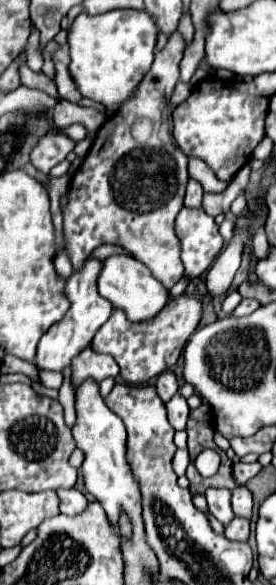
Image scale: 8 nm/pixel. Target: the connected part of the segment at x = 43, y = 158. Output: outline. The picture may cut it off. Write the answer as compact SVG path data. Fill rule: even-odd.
M48 131L36 145L36 149L32 149L32 165L42 171L44 175L50 173L52 167L56 167L60 161L66 159L66 155L74 149L74 141L56 133L56 131Z

